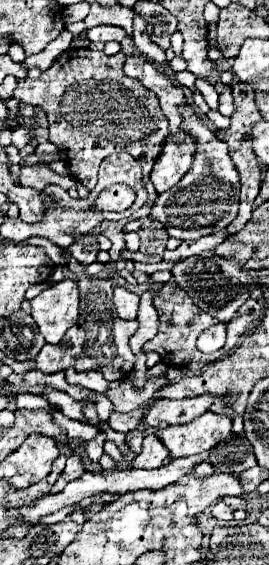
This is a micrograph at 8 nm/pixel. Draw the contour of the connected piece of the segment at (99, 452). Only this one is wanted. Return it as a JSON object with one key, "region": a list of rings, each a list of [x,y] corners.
{"region":[[[97,434],[94,439],[84,442],[84,447],[90,461],[94,461],[94,463],[98,463],[98,461],[100,461],[100,457],[104,455],[103,446],[105,440],[106,438],[99,438],[99,434]]]}

